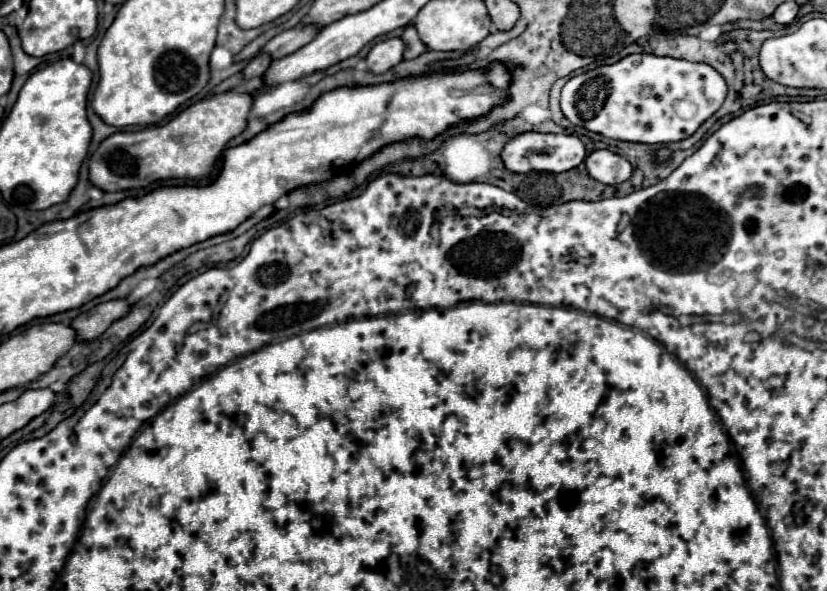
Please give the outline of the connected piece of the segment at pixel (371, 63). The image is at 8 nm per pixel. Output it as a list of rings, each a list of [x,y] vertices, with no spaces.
[[[399,37],[379,41],[377,45],[373,45],[373,49],[365,59],[367,69],[373,73],[385,73],[387,69],[403,61],[403,51],[405,51],[405,43]]]

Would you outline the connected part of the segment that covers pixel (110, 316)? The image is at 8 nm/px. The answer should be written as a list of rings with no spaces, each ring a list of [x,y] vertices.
[[[113,299],[107,303],[99,303],[91,311],[81,313],[71,327],[77,331],[79,341],[93,341],[97,339],[113,321],[125,317],[131,311],[131,303],[127,299]]]

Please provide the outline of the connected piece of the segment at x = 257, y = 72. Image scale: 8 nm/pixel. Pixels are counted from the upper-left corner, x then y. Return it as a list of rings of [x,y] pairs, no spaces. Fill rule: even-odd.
[[[259,53],[255,59],[251,59],[251,61],[245,65],[245,69],[243,69],[243,79],[249,81],[249,79],[255,79],[255,77],[261,77],[261,75],[267,71],[267,67],[269,67],[271,61],[273,61],[273,59],[271,59],[269,55]]]

